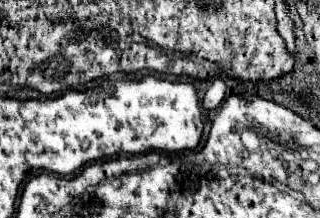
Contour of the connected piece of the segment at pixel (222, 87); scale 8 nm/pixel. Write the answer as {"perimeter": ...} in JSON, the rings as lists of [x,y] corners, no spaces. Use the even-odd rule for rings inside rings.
{"perimeter":[[[218,76],[218,78],[212,80],[210,88],[206,90],[206,96],[204,96],[202,104],[204,104],[206,110],[214,110],[214,108],[218,108],[222,104],[224,96],[226,96],[226,82],[224,82],[222,76]]]}

